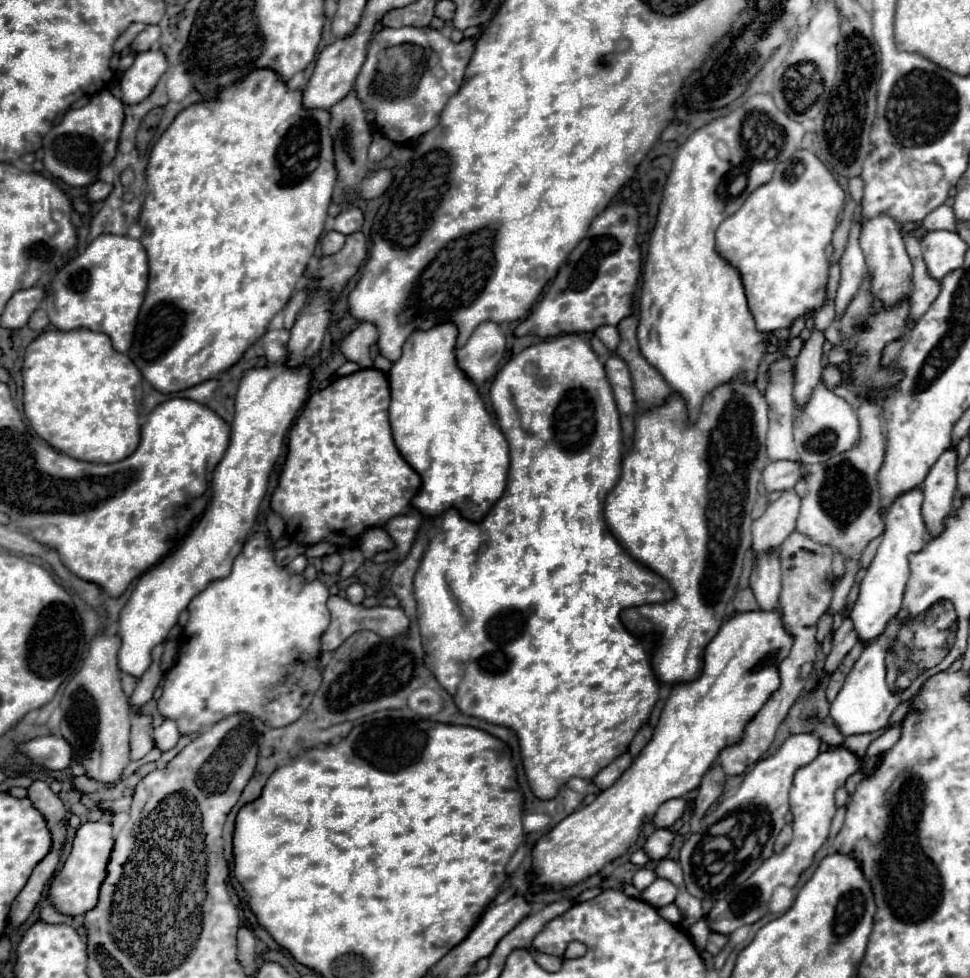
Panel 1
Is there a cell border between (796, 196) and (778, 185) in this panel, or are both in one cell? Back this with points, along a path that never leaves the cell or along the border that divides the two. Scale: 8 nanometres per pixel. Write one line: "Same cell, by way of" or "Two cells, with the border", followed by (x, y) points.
Same cell, by way of (786, 195)

